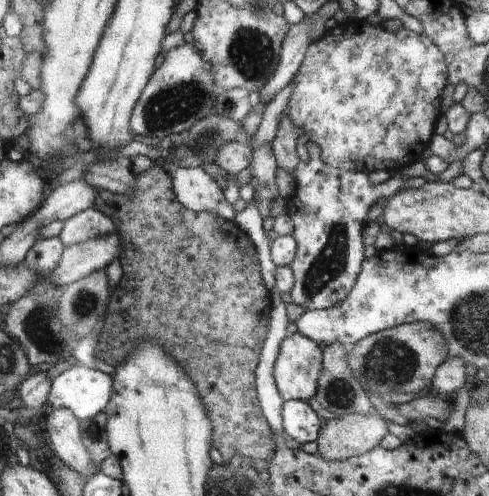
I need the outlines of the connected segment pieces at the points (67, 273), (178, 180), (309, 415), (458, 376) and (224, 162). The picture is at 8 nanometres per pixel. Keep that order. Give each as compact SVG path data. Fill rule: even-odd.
M117 233L109 237L96 238L91 241L73 244L63 248L60 262L56 268L49 274L49 279L57 287L64 287L70 283L80 281L81 278L89 276L90 274L106 269L107 266L121 253L122 238Z
M178 167L171 175L171 181L176 198L188 210L216 213L231 221L234 219L236 213L233 206L224 197L215 178L202 167Z
M290 399L283 401L281 410L283 431L300 444L317 440L324 421L307 402Z
M448 357L437 369L433 378L432 391L453 398L455 392L466 380L466 366L463 358Z
M228 141L218 148L214 163L234 179L240 170L250 166L253 151L244 141Z

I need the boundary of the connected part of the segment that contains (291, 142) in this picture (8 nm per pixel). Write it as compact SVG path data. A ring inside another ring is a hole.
M285 110L271 145L278 166L290 173L301 161L297 153L297 138L300 135L301 130L292 124L291 118L286 114Z

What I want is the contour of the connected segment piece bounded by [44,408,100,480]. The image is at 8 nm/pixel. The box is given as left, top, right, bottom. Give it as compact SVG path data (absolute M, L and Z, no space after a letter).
M51 408L48 428L44 432L52 454L62 459L67 467L83 474L88 480L100 472L100 466L93 463L93 456L82 442L81 423L70 409Z

